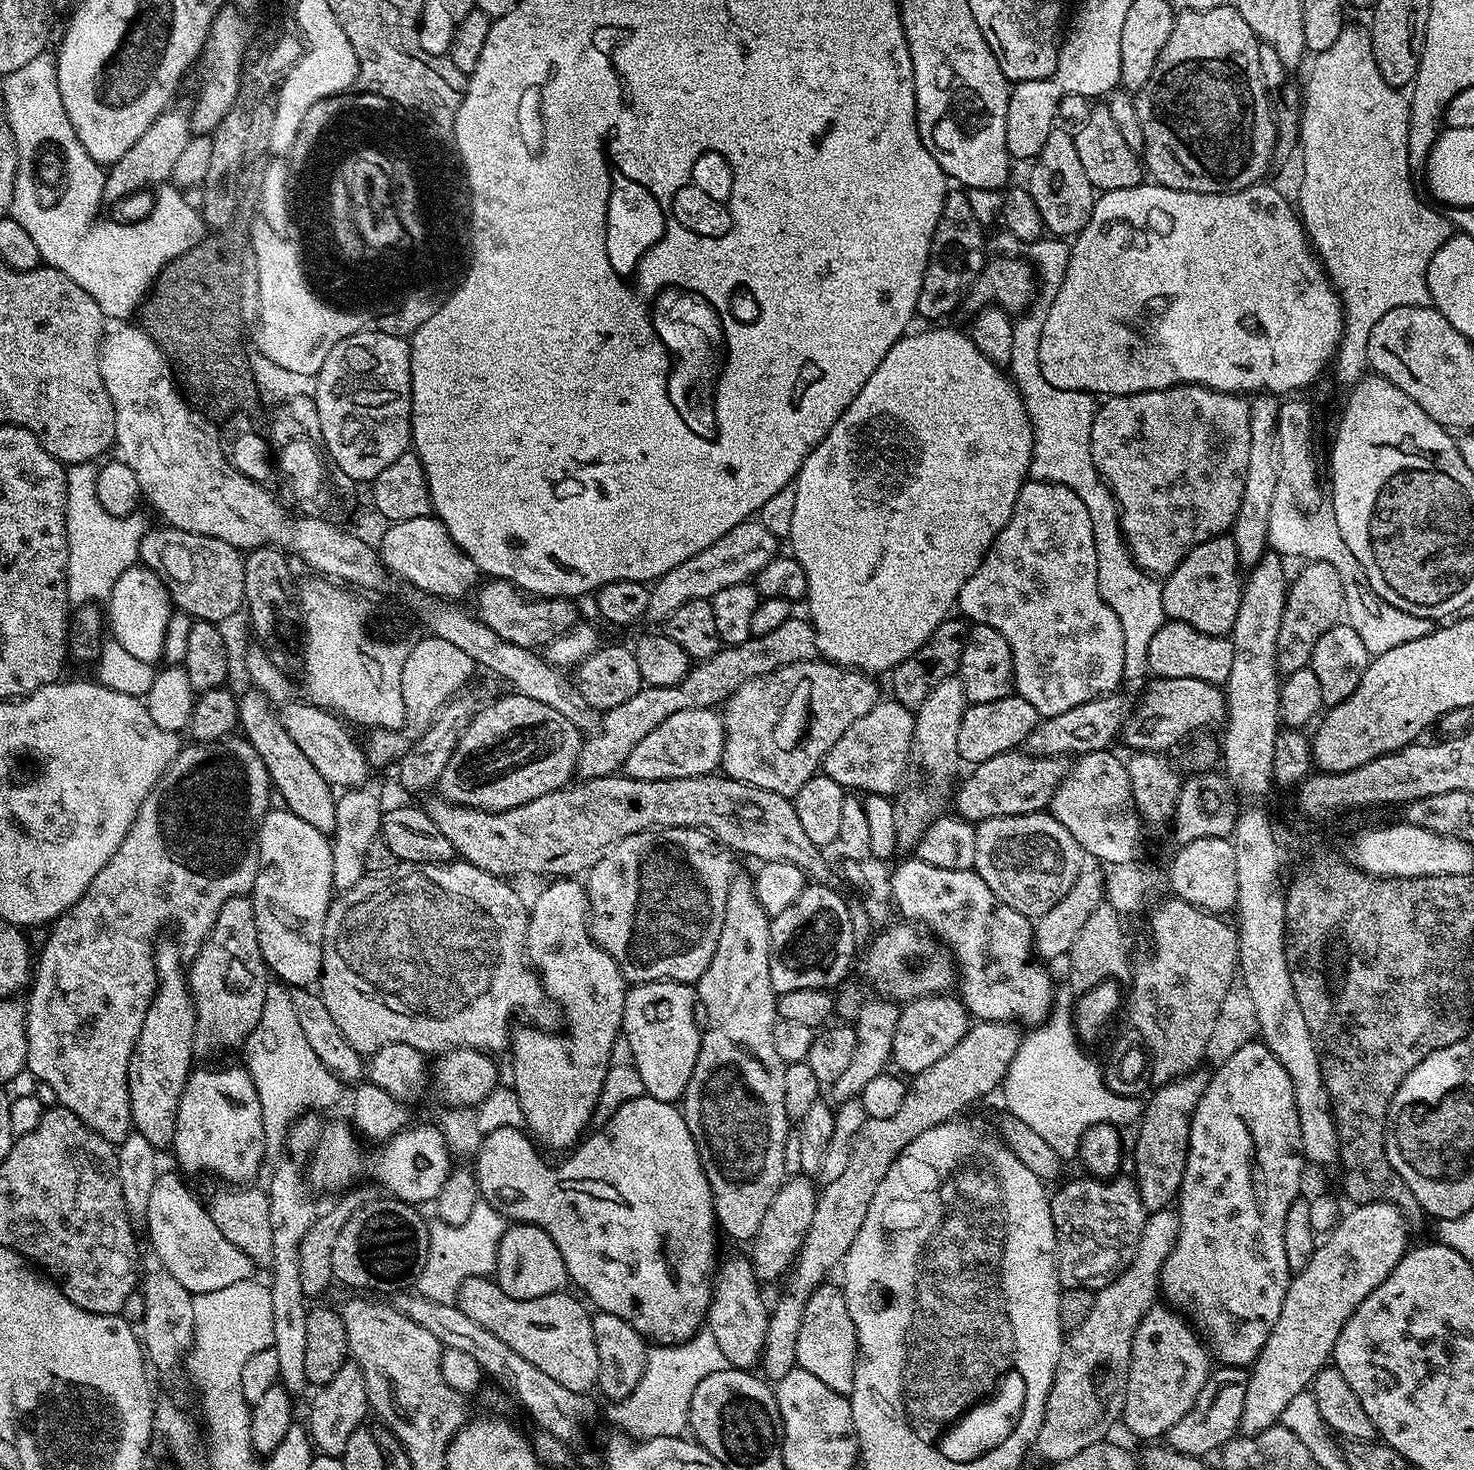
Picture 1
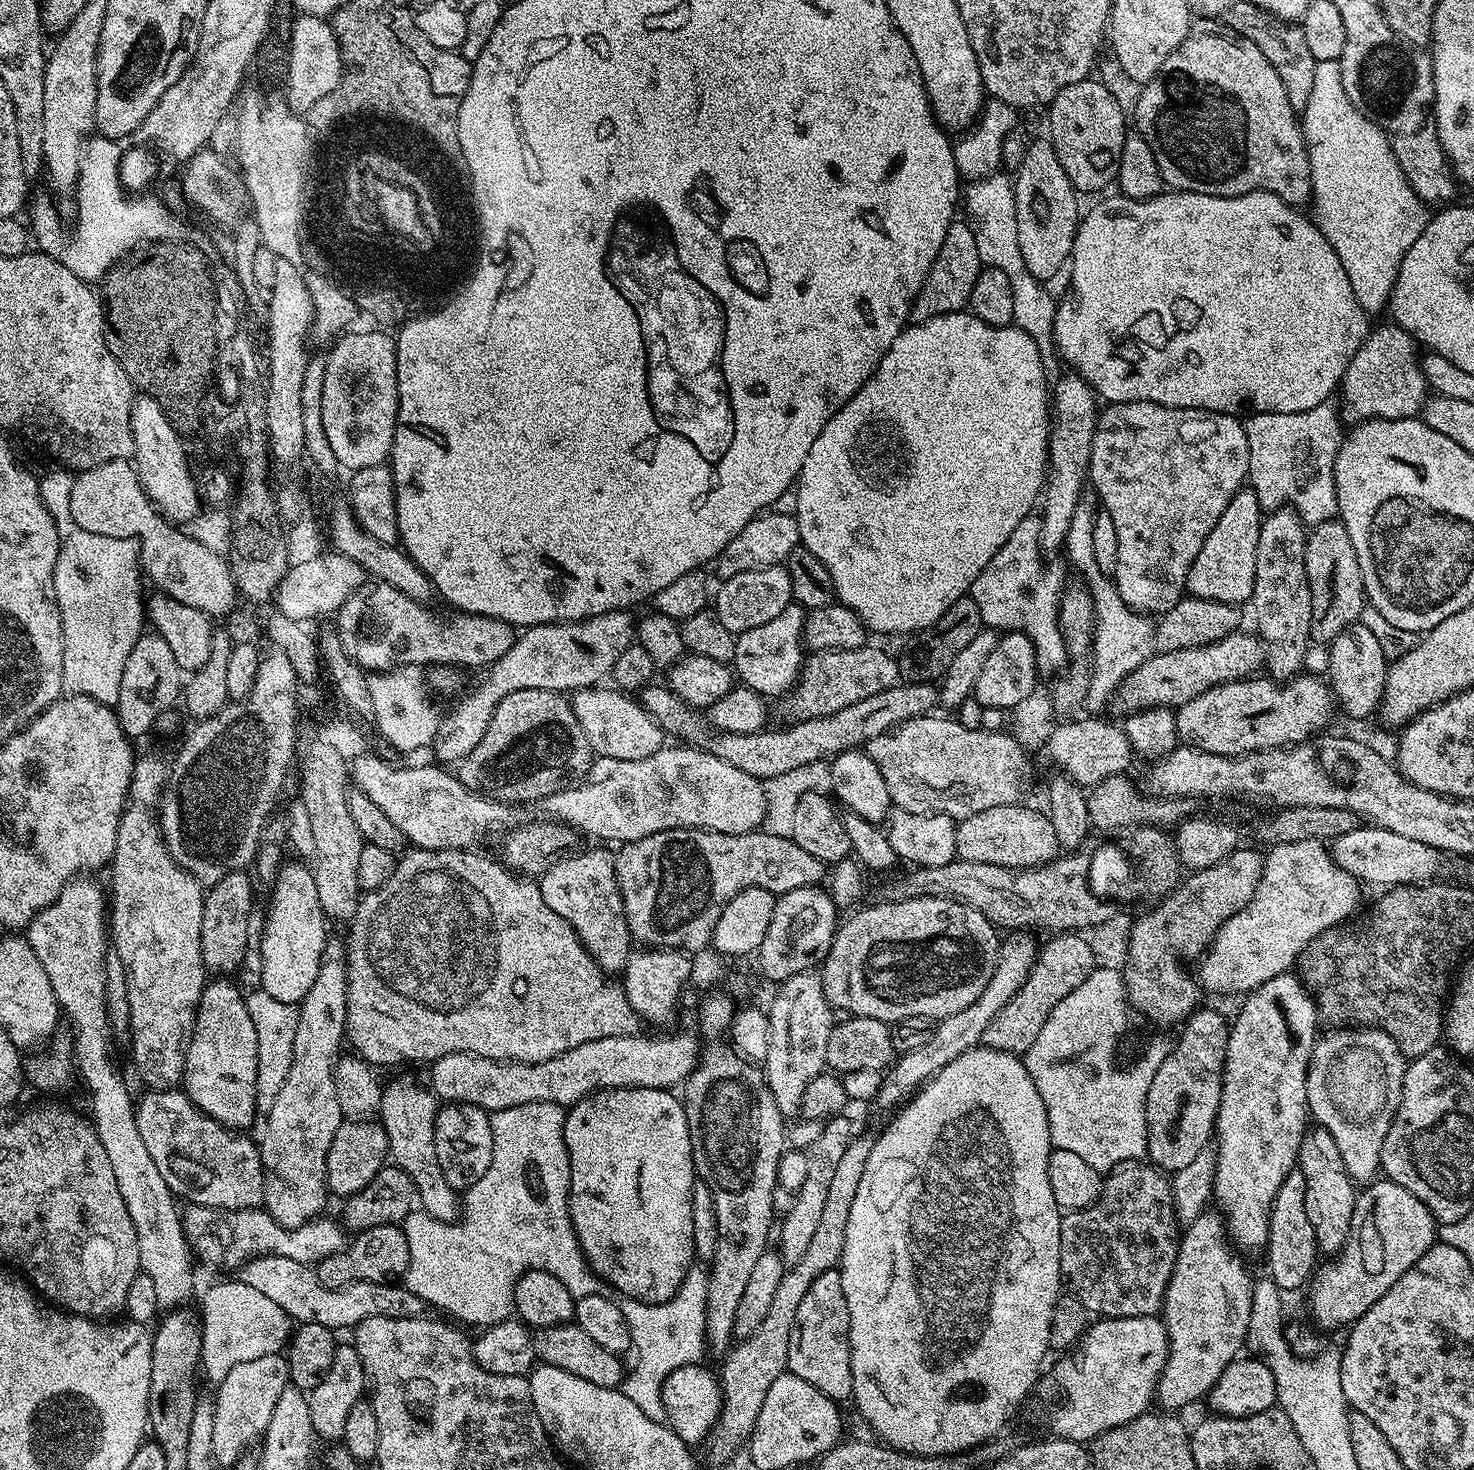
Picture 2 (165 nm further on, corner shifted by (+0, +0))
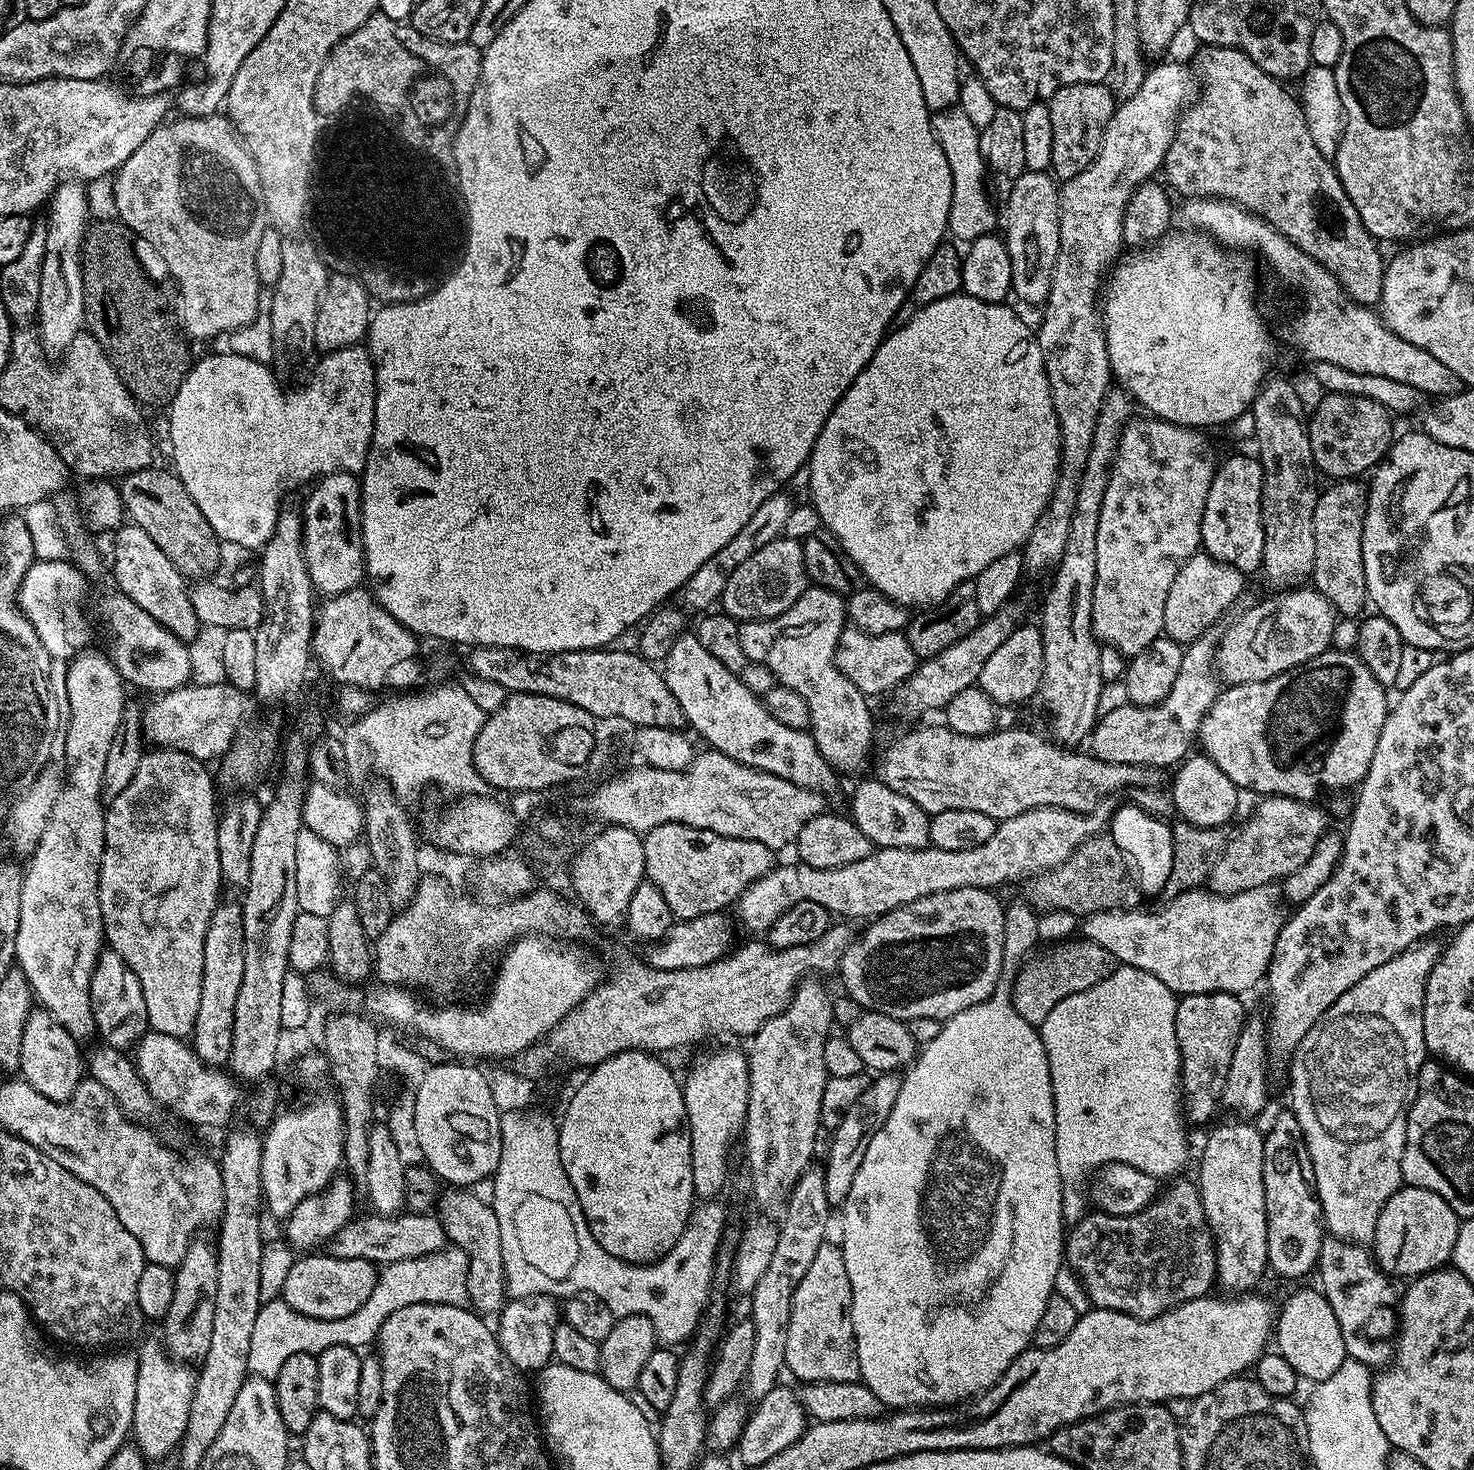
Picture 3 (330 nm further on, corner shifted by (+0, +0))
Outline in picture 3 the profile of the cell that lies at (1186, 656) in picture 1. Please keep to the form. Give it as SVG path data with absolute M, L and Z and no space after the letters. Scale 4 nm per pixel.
M1203 550L1196 551L1189 560L1174 574L1174 582L1170 585L1170 594L1166 594L1166 614L1164 615L1163 635L1169 636L1174 642L1187 646L1196 641L1199 636L1209 635L1212 627L1232 608L1232 603L1244 592L1245 573L1239 572L1226 562L1218 562Z

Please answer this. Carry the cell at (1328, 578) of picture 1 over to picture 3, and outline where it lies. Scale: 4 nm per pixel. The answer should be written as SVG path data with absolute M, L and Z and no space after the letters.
M1359 479L1337 480L1320 493L1314 506L1314 562L1311 583L1332 603L1341 617L1356 618L1368 600L1366 574L1362 562L1362 530L1368 505L1367 487Z

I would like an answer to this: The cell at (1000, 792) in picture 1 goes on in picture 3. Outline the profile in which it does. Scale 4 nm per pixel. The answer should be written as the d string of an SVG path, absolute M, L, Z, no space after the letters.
M1212 634L1199 636L1194 643L1184 648L1182 670L1178 678L1174 678L1174 686L1170 694L1162 698L1162 702L1145 708L1141 704L1126 703L1118 706L1118 710L1103 713L1092 729L1091 755L1097 756L1102 762L1143 764L1145 768L1157 770L1179 765L1193 751L1200 735L1202 718L1216 700L1216 641L1217 637Z

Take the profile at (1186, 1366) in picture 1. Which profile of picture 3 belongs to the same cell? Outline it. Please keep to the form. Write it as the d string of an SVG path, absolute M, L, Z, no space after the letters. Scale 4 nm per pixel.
M1232 1118L1229 1124L1220 1124L1208 1136L1208 1141L1204 1144L1204 1153L1200 1156L1200 1180L1198 1187L1202 1198L1202 1210L1208 1219L1208 1229L1216 1241L1216 1279L1219 1287L1224 1287L1228 1294L1248 1294L1260 1280L1263 1272L1269 1271L1268 1267L1268 1243L1266 1242L1266 1190L1262 1186L1262 1158L1264 1157L1264 1132L1256 1129L1255 1123L1249 1122L1244 1118Z

